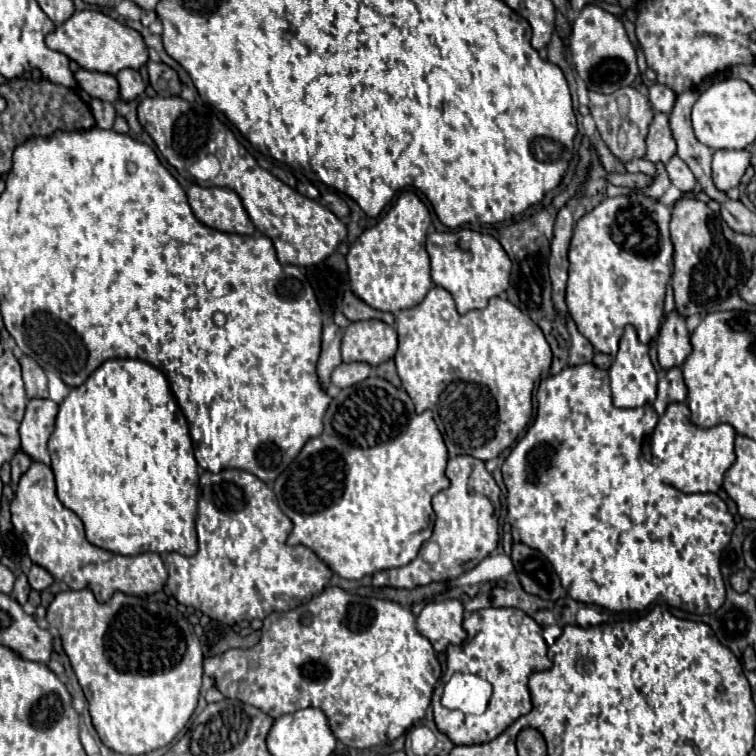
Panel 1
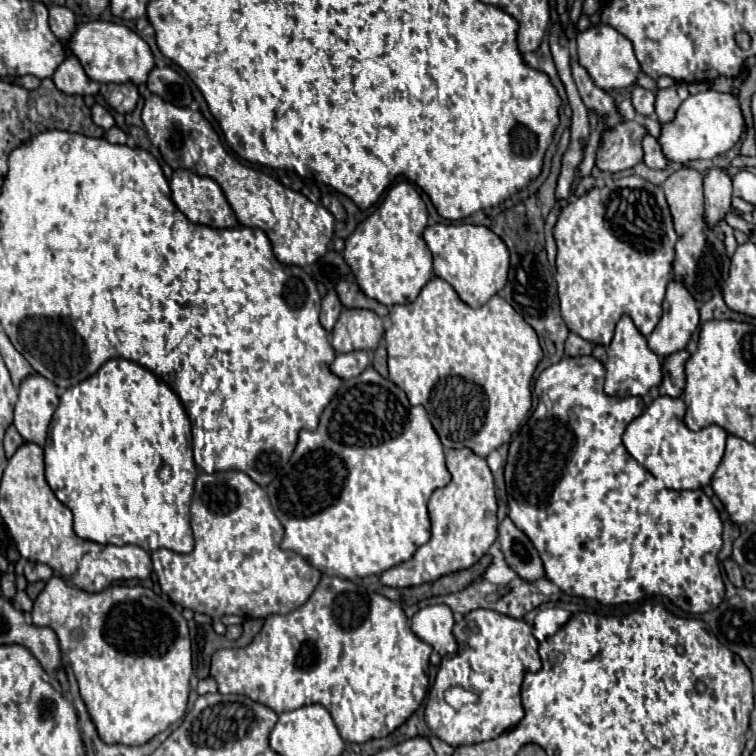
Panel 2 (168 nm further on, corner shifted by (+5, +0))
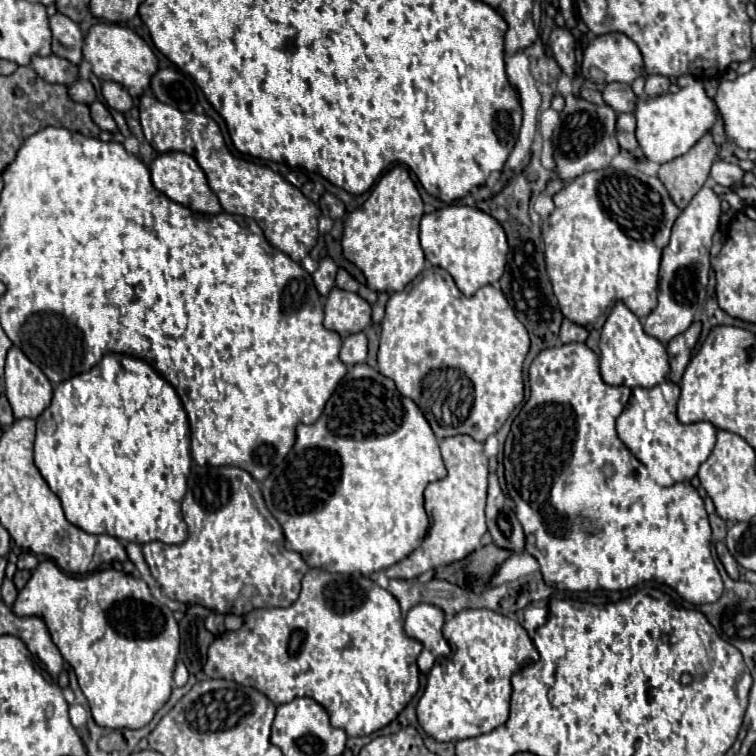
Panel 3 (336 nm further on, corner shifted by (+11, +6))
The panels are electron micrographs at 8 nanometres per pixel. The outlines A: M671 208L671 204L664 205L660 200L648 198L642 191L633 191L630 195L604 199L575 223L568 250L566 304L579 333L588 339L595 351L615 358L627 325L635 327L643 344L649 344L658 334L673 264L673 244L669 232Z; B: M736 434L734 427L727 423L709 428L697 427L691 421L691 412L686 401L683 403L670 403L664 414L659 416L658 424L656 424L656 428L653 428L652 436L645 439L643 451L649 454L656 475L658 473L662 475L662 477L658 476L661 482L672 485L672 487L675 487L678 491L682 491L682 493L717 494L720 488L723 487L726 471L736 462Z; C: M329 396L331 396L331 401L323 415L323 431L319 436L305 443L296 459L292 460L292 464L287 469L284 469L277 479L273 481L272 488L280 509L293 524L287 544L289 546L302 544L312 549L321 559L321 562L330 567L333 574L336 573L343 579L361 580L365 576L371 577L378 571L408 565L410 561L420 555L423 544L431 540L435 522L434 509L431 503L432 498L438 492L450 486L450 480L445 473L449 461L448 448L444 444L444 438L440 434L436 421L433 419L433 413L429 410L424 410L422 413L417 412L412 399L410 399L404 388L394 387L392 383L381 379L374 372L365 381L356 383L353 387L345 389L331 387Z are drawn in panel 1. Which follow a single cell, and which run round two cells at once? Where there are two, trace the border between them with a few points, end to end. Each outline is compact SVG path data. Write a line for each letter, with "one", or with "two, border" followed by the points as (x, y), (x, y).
A: one
B: one
C: one

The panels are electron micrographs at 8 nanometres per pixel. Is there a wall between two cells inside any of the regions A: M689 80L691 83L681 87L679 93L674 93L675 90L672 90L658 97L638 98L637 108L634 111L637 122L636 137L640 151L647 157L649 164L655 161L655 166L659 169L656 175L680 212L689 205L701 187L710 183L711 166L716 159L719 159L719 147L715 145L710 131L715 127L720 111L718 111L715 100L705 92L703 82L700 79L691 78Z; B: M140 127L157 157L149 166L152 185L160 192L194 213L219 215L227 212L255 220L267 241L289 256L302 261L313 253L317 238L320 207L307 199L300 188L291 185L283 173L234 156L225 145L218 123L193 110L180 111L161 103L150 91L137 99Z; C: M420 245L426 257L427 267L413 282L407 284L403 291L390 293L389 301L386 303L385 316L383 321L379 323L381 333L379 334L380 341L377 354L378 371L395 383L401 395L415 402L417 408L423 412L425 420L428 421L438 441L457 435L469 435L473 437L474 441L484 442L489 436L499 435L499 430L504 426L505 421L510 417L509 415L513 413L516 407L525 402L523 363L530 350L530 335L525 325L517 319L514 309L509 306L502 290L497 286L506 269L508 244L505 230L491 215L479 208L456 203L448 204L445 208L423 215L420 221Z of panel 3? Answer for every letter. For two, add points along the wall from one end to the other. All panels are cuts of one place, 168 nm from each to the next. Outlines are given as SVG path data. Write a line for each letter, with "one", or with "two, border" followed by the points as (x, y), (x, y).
A: two, border (710, 132), (707, 132), (683, 154), (657, 165)
B: two, border (157, 154), (173, 150), (190, 154), (204, 173), (208, 186), (223, 211)
C: two, border (427, 265), (440, 266), (466, 296), (470, 296), (485, 284), (496, 285)

